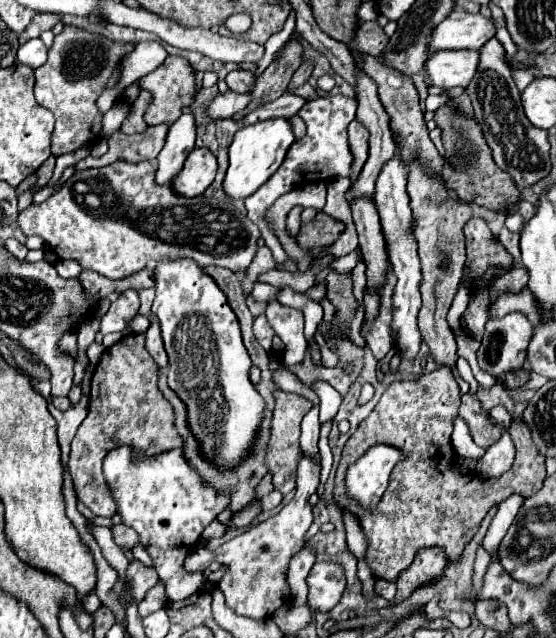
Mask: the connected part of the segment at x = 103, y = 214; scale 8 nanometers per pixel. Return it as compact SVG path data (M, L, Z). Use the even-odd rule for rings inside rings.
M113 162L105 168L91 168L91 170L83 170L83 172L77 172L73 174L67 184L63 186L63 190L55 192L53 196L49 196L43 204L39 206L29 206L27 210L19 212L19 226L23 230L25 236L41 236L47 246L53 250L53 254L59 258L59 260L77 260L81 264L81 268L85 270L95 270L97 274L101 276L107 276L107 278L125 278L133 272L139 272L145 268L147 262L163 262L163 260L177 260L177 258L191 258L195 260L201 268L205 266L221 266L221 268L229 268L231 272L247 272L249 270L249 264L251 260L255 258L255 252L257 252L257 240L261 238L261 232L259 232L259 226L255 222L251 222L245 214L241 214L229 200L221 202L221 200L215 200L215 198L205 198L205 196L199 196L199 198L185 198L185 196L179 196L171 184L167 186L155 186L155 166L153 162L137 162L137 164L129 164L129 162Z

